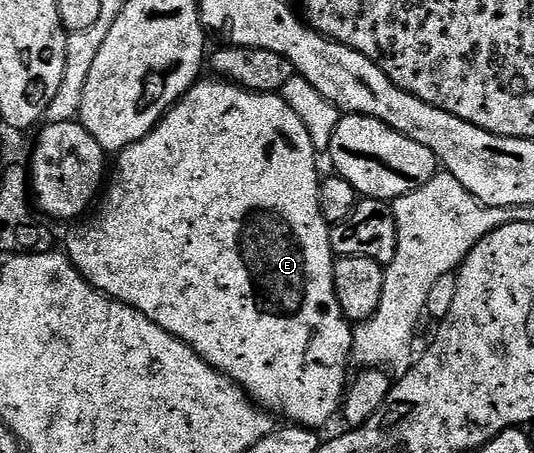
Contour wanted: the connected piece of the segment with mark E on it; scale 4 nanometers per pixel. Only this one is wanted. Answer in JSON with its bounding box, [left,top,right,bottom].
[65,80,355,428]

